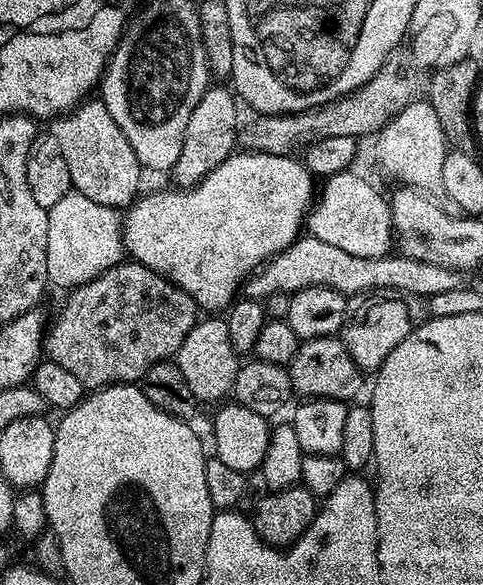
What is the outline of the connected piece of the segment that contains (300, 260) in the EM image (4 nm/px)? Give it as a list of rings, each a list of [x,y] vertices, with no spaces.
[[[300,236],[271,258],[268,258],[258,270],[247,275],[241,287],[242,297],[258,298],[266,300],[271,294],[293,295],[298,290],[303,290],[307,286],[324,286],[333,288],[337,292],[346,294],[360,294],[369,292],[377,288],[386,290],[402,290],[406,294],[418,294],[423,299],[431,298],[437,292],[449,292],[452,288],[461,288],[465,285],[464,271],[445,268],[441,264],[429,264],[425,260],[413,260],[404,258],[398,252],[392,252],[385,256],[353,256],[345,252],[342,248],[337,248],[333,244],[325,244],[325,240],[317,240],[310,236]]]

